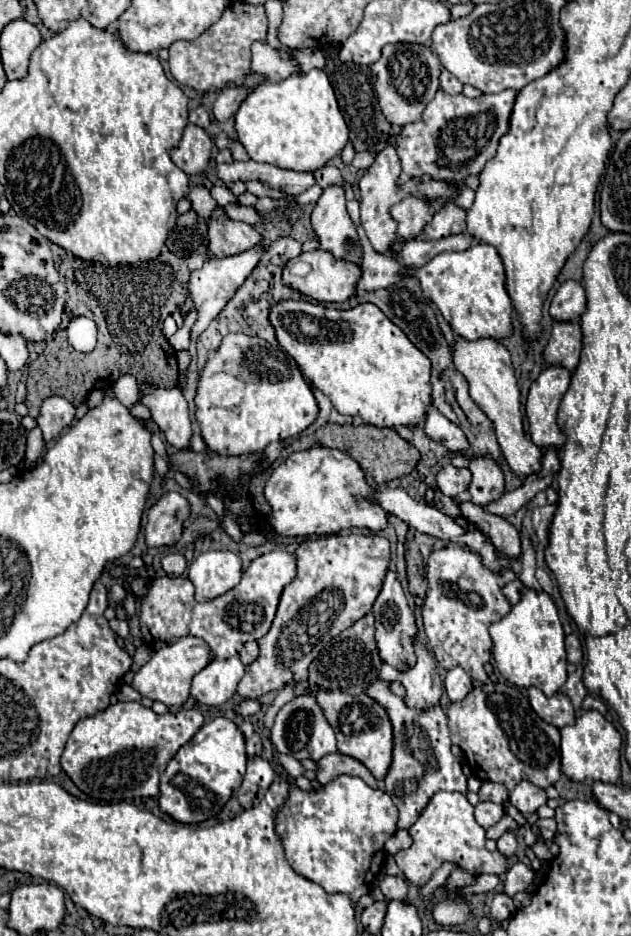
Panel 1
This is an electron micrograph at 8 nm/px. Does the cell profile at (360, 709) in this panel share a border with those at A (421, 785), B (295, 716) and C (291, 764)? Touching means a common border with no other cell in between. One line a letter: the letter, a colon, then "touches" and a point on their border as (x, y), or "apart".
A: touches (392, 731)
B: touches (325, 718)
C: apart

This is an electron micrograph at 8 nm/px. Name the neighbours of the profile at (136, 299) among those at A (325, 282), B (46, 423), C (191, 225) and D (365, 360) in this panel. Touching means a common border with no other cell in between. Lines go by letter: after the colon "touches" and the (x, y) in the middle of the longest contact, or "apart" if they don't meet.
A: apart
B: touches (50, 397)
C: touches (174, 253)
D: apart

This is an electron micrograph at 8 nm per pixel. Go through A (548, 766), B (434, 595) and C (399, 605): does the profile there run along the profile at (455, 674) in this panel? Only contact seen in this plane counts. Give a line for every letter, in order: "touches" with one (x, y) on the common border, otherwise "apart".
A: touches (465, 696)
B: touches (464, 670)
C: apart

